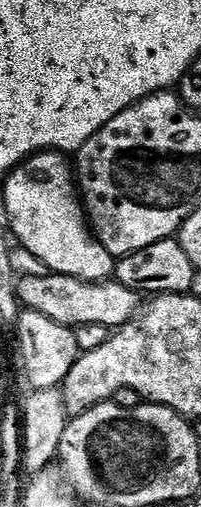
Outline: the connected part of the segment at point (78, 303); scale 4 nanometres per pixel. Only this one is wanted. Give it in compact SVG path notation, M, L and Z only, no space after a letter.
M47 272L45 277L18 277L16 281L19 302L25 308L36 311L40 315L48 315L48 319L56 319L56 323L77 327L88 323L100 323L117 327L126 325L132 320L140 308L140 294L137 289L129 289L113 279L104 281L85 281L68 275Z

